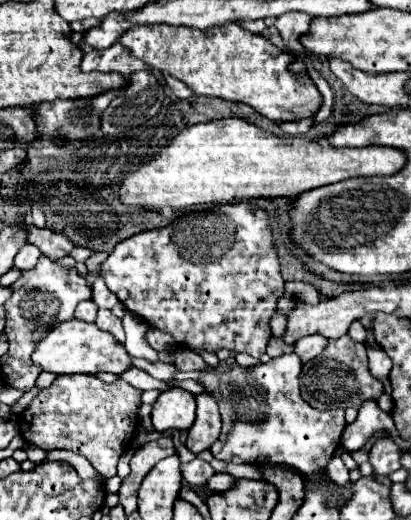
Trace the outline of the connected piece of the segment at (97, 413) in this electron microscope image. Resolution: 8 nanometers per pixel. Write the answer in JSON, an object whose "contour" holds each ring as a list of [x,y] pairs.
{"contour":[[[58,375],[54,383],[34,397],[32,405],[20,415],[20,425],[28,431],[28,435],[22,437],[26,443],[44,451],[74,451],[86,457],[106,479],[114,477],[118,457],[128,449],[136,431],[140,393],[142,391],[122,379],[104,383],[96,375]]]}

